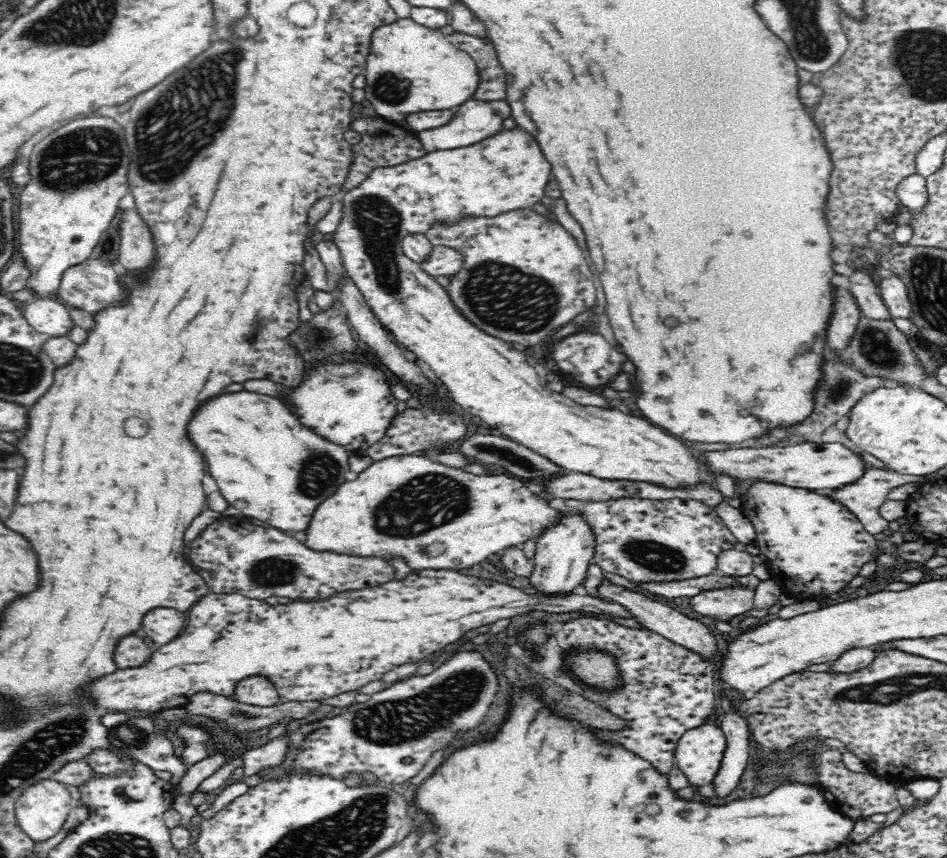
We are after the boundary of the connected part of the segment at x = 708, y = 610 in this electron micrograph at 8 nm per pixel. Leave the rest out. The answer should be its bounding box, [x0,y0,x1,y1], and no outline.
[690,573,761,621]

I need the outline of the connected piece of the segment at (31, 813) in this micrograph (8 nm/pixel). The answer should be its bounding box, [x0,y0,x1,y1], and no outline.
[15,778,76,842]

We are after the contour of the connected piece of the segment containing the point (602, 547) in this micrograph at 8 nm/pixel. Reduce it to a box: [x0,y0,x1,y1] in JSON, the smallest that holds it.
[572,498,739,582]

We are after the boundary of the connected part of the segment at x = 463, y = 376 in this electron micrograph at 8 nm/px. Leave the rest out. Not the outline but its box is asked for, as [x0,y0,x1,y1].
[332,128,704,488]

